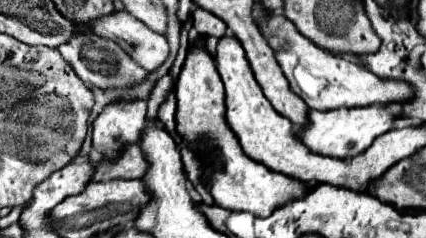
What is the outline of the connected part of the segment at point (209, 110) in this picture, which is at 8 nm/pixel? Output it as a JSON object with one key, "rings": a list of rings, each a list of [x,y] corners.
{"rings":[[[195,47],[189,51],[185,67],[177,77],[175,97],[177,97],[177,113],[175,113],[177,133],[181,135],[183,143],[191,151],[209,153],[211,171],[203,173],[201,181],[203,185],[207,185],[217,207],[229,211],[249,211],[257,217],[267,217],[269,213],[273,213],[277,205],[283,205],[289,199],[299,199],[301,195],[305,195],[307,187],[301,181],[275,173],[243,153],[237,137],[225,123],[223,83],[217,75],[213,57],[203,47]]]}

